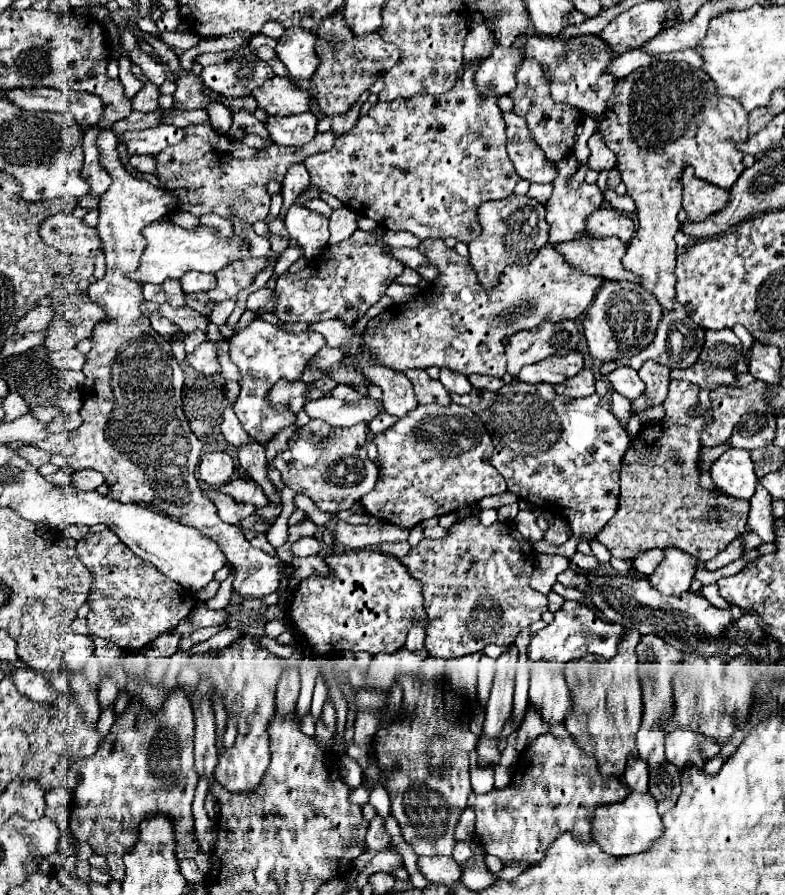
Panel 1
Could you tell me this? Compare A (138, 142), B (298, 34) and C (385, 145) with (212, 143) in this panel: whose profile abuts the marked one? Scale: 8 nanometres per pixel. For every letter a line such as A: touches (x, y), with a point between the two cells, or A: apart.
A: touches (174, 144)
B: apart
C: touches (321, 151)

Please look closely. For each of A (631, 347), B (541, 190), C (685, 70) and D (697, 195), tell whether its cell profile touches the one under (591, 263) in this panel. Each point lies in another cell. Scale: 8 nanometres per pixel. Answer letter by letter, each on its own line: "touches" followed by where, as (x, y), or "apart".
A: touches (622, 280)
B: apart
C: touches (626, 267)
D: apart

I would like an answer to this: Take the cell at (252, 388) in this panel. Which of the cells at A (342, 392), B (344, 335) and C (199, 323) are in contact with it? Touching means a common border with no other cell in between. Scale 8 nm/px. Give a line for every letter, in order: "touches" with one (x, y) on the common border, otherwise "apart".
A: apart
B: touches (319, 334)
C: apart

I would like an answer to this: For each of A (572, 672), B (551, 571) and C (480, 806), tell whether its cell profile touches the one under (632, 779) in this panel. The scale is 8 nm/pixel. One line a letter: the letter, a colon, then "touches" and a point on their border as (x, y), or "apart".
A: touches (626, 763)
B: apart
C: touches (624, 784)

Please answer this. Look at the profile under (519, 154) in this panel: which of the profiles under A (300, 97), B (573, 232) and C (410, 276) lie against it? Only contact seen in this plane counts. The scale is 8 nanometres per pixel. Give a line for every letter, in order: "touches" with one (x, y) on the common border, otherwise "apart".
A: apart
B: touches (557, 170)
C: apart

